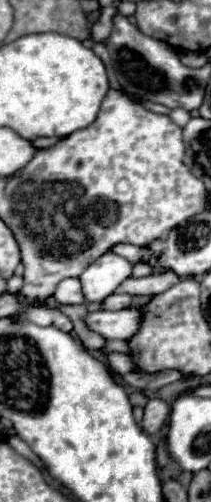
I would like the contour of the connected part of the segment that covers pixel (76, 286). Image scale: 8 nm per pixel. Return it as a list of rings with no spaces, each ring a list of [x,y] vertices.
[[[66,278],[58,284],[56,292],[54,292],[54,300],[56,304],[84,304],[84,296],[82,296],[82,288],[80,282],[76,278]]]

